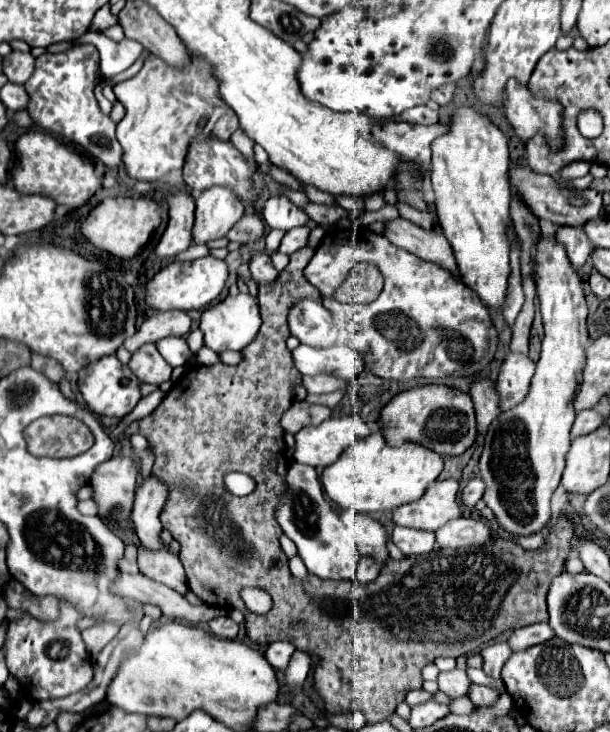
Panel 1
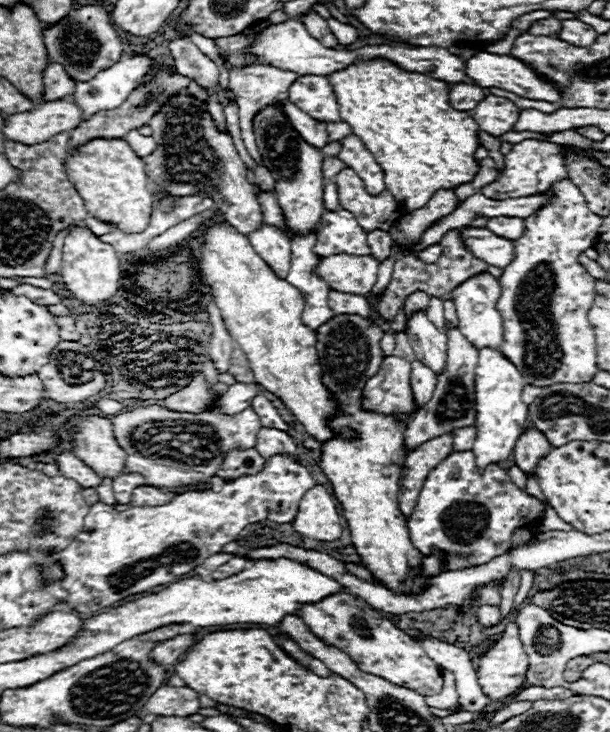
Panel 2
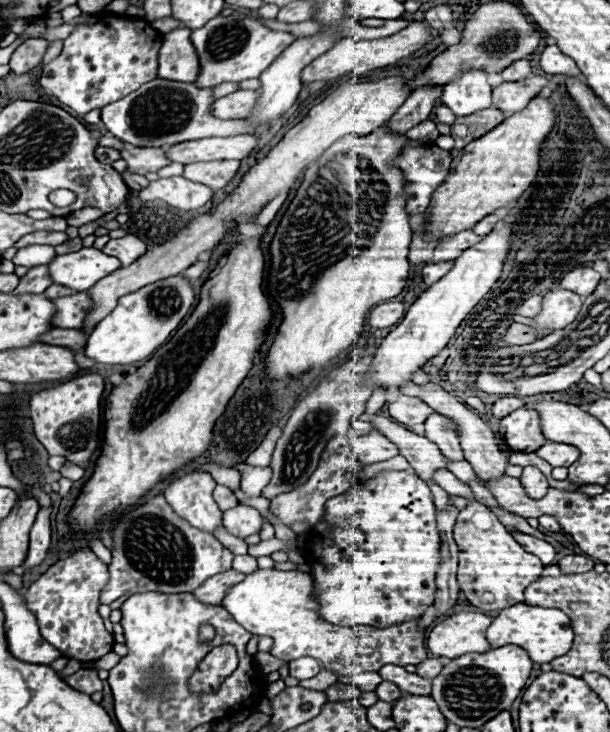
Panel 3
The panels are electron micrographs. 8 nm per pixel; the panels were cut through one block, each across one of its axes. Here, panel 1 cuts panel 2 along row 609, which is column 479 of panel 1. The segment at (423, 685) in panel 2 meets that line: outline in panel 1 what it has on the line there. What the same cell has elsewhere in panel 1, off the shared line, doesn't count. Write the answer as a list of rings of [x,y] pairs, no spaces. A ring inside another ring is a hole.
[[[362,228],[360,238],[362,244],[356,234],[348,236],[342,230],[328,232],[322,238],[324,244],[316,248],[304,270],[306,280],[320,290],[322,304],[334,316],[338,330],[336,344],[360,352],[364,356],[364,370],[372,370],[376,376],[388,380],[480,374],[494,356],[498,342],[498,334],[480,298],[460,284],[450,270],[390,244],[388,238],[370,228]],[[358,262],[374,264],[386,284],[374,304],[368,306],[334,300],[334,292],[342,286],[342,276],[348,276]]]

